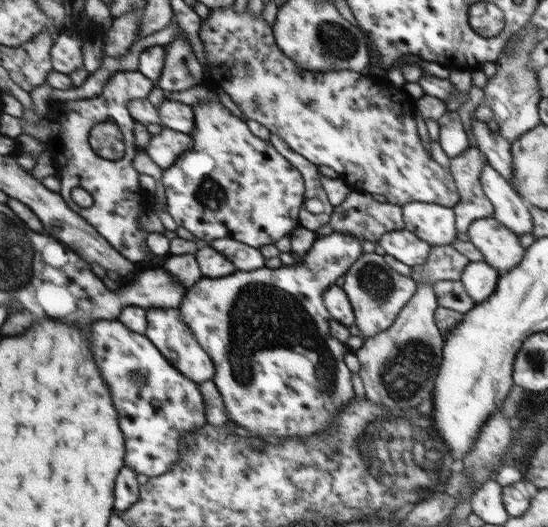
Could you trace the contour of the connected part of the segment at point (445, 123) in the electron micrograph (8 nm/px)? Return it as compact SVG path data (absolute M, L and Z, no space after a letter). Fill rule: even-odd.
M448 110L437 121L440 126L438 143L442 146L445 155L451 159L463 154L470 146L459 113Z

